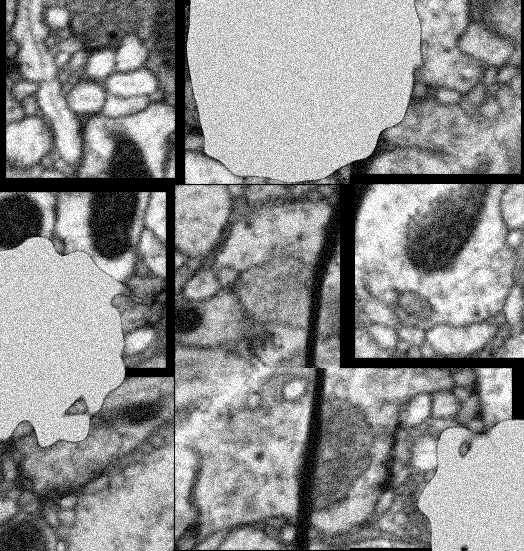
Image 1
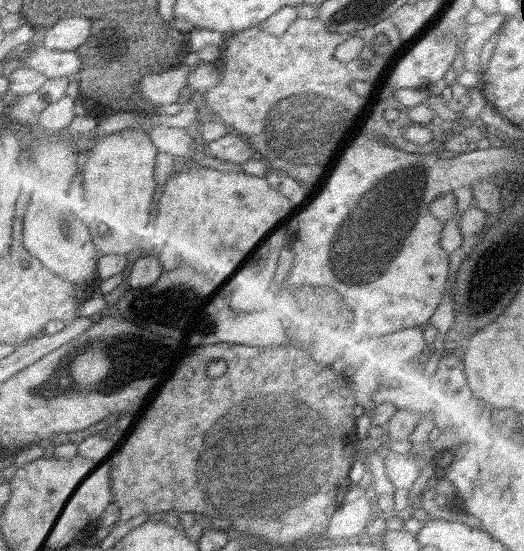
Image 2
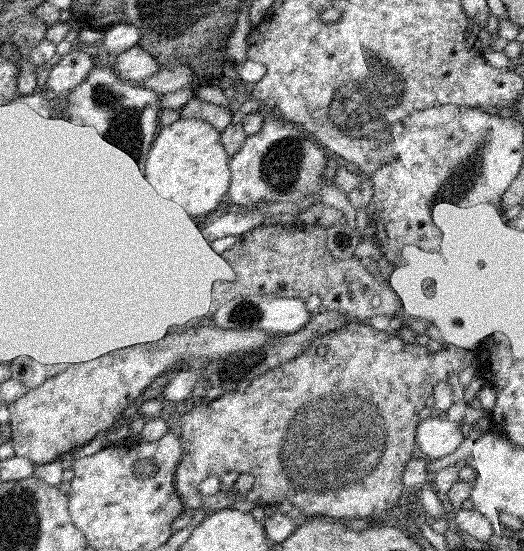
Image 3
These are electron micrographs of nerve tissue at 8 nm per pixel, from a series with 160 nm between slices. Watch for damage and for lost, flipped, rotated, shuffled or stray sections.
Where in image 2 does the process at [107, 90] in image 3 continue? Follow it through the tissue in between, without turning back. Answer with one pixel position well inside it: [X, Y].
[54, 232]

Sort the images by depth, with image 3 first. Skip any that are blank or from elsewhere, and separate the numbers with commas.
3, 1, 2

